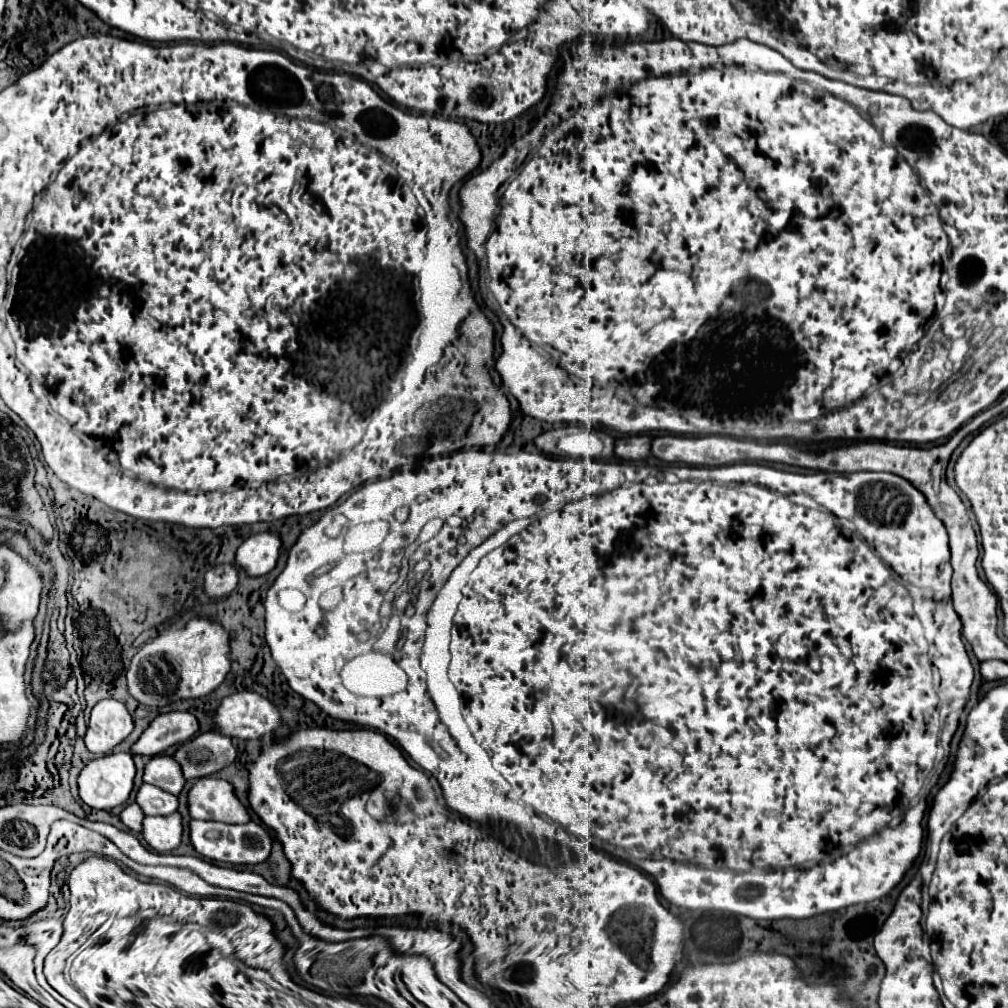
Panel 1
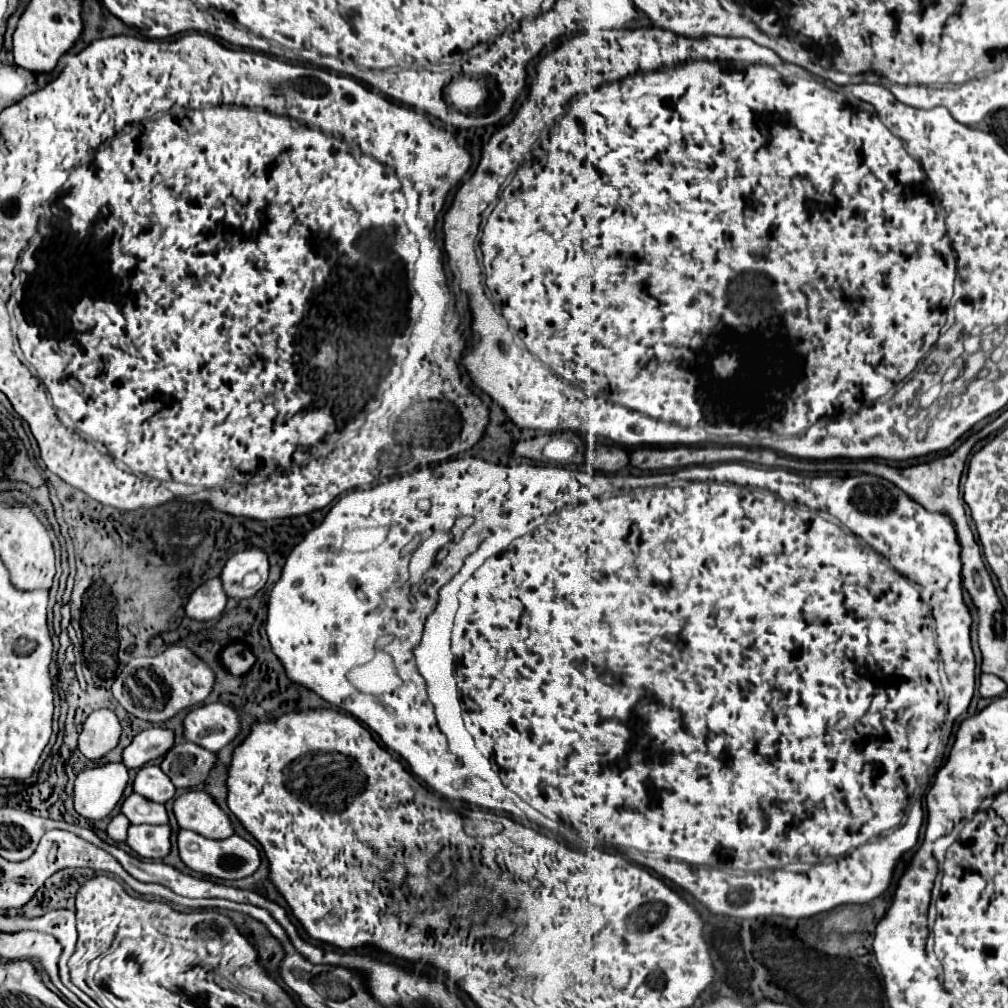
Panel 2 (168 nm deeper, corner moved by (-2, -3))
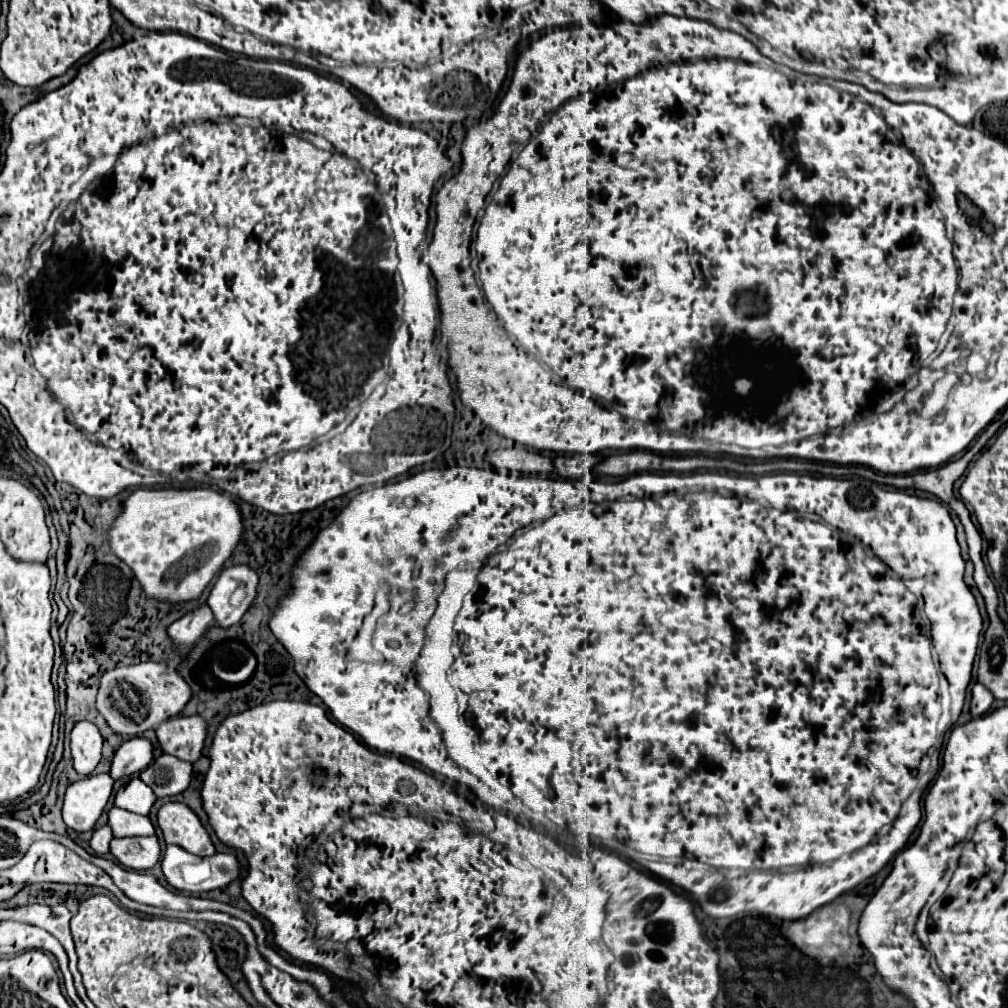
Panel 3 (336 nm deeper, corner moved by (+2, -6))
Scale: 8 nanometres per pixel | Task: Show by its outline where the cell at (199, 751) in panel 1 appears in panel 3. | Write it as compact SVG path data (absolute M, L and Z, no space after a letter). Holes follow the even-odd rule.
M163 754L155 758L139 776L153 788L153 794L157 798L175 796L187 790L191 782L191 764Z

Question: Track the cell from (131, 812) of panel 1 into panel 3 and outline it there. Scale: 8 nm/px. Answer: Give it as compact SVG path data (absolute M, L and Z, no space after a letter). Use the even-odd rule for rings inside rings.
M101 826L93 832L93 838L89 840L89 846L93 848L93 852L97 856L103 856L109 852L109 842L111 842L113 834L111 834L111 828L109 826Z

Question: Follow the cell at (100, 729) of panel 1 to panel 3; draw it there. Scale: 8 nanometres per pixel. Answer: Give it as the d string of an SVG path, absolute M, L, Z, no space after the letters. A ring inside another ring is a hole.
M77 722L71 730L71 760L73 768L81 776L89 776L97 762L101 760L101 746L103 738L95 724L91 722Z

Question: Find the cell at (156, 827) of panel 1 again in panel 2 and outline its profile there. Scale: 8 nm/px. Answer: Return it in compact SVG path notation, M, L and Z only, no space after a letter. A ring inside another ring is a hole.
M131 825L127 843L145 859L163 859L171 851L169 825Z

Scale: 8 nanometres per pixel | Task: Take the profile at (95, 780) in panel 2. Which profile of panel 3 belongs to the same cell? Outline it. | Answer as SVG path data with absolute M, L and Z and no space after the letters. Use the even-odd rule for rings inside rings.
M109 774L85 776L71 784L65 792L63 822L75 832L89 832L101 816L113 790L113 778Z

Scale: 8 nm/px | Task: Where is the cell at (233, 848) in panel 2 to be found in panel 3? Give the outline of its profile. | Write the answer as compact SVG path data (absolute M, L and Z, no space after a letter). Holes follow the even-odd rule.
M167 846L163 858L161 858L161 870L169 886L173 886L179 892L207 892L215 888L225 888L231 880L235 880L241 872L241 866L235 858L235 854L213 854L209 858L193 856L185 852L179 846Z

